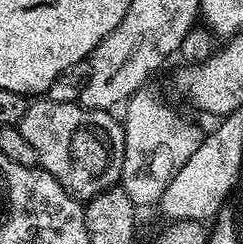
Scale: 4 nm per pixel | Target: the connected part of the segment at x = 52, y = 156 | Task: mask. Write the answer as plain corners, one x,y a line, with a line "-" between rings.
36,98
29,103
18,127
22,138
26,138
26,142
30,142
34,150
38,150
39,167
51,174
71,196
75,196
81,202
87,202
93,196
117,187
120,183
124,161
124,125
112,115
111,111
102,108
85,108
79,102
67,104
47,98

